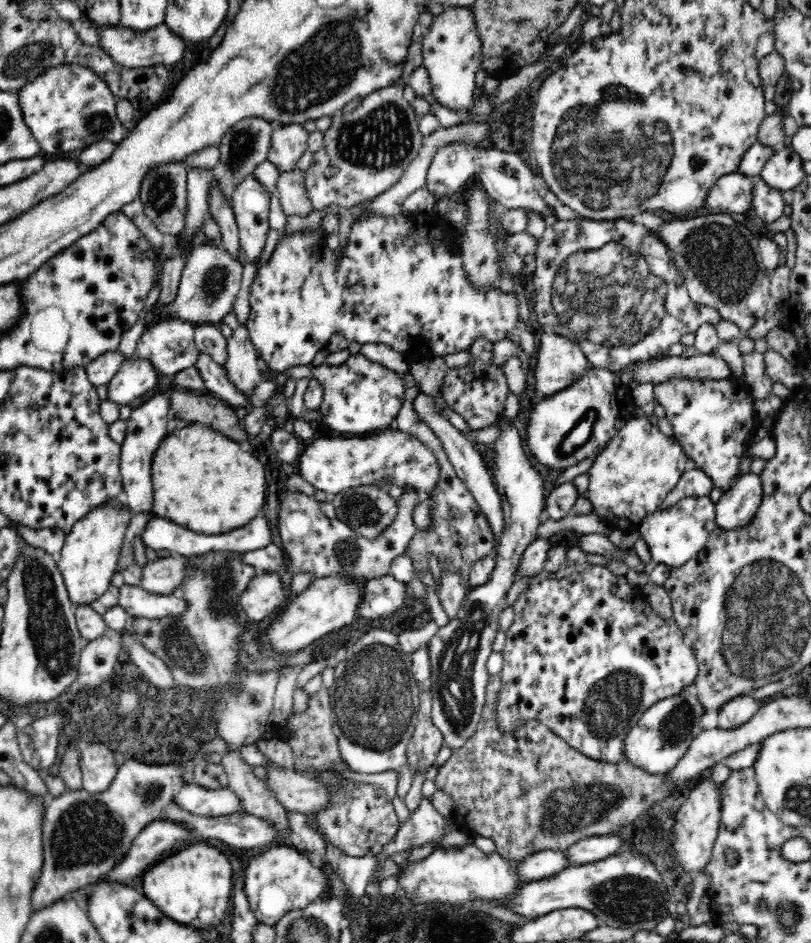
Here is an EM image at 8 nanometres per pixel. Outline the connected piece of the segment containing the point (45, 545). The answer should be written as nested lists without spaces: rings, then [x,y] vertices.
[[[7,520],[6,527],[18,533],[28,544],[43,548],[48,554],[53,556],[55,561],[60,558],[60,550],[62,550],[66,533],[61,528],[43,528],[42,530],[32,530],[24,524],[16,524]]]

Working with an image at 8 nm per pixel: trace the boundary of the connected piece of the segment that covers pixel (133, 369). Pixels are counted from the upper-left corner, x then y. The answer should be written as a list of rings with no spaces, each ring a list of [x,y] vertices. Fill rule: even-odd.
[[[126,360],[118,373],[106,384],[107,400],[115,406],[129,406],[148,390],[156,387],[157,368],[146,360]]]

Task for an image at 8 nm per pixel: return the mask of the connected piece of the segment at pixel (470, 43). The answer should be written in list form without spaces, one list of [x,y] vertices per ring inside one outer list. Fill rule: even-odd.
[[[445,6],[444,14],[434,18],[432,28],[422,36],[421,43],[423,65],[431,80],[430,98],[445,109],[468,112],[477,89],[476,70],[483,62],[482,43],[470,7]]]

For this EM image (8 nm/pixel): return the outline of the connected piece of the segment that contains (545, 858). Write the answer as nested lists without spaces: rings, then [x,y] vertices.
[[[542,850],[516,861],[515,870],[523,883],[543,880],[558,874],[569,866],[562,850]]]

